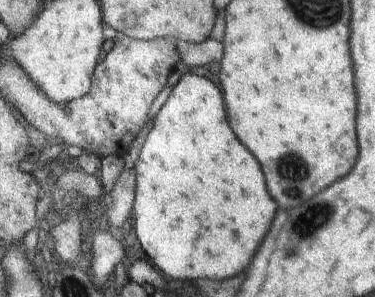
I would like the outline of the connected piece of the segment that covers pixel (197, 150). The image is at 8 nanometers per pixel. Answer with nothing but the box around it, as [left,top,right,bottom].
[134,71,277,280]

